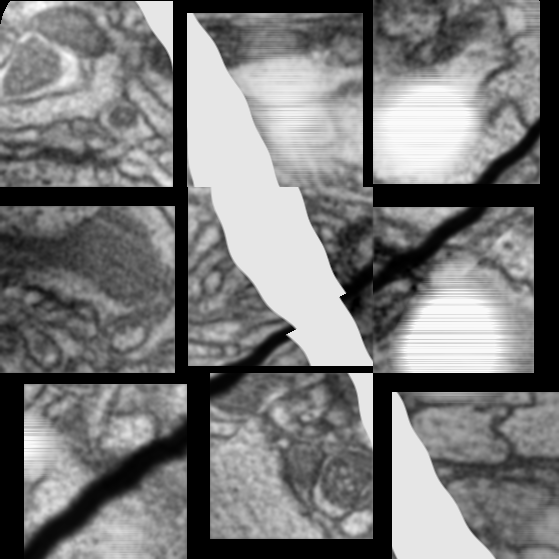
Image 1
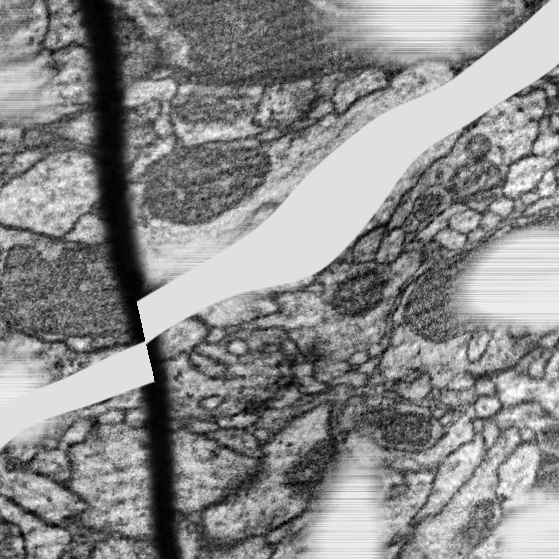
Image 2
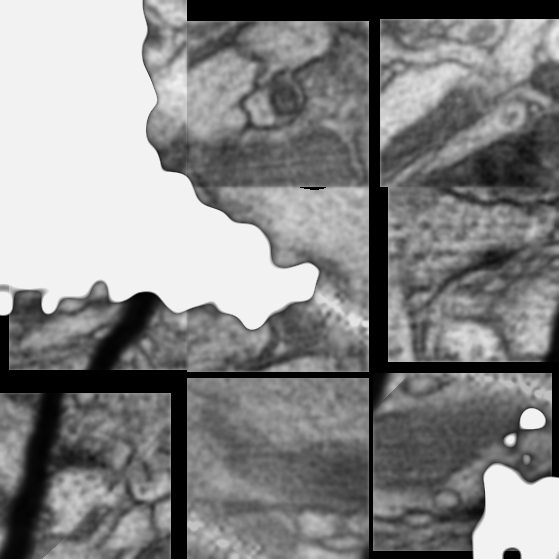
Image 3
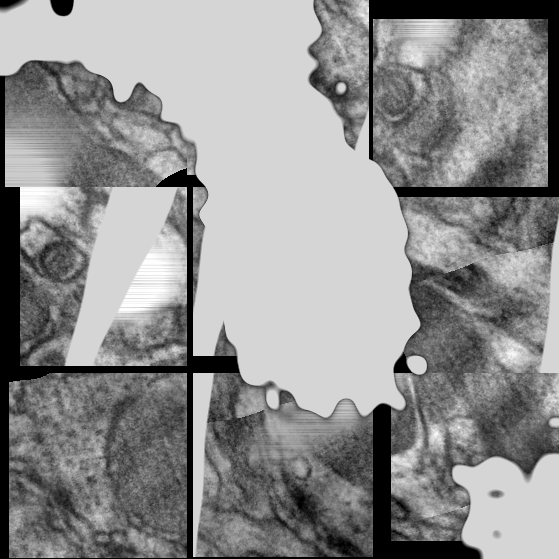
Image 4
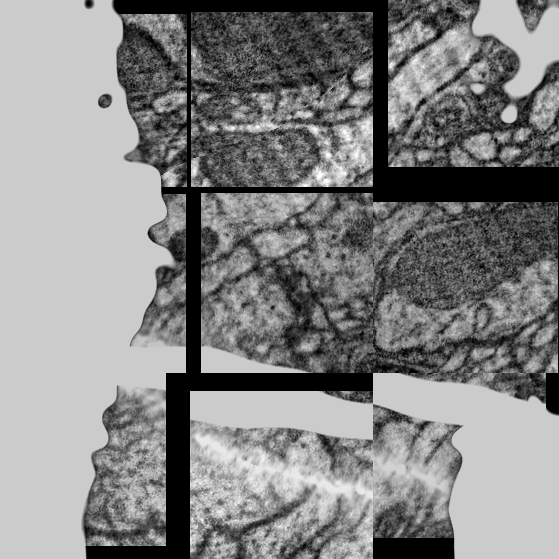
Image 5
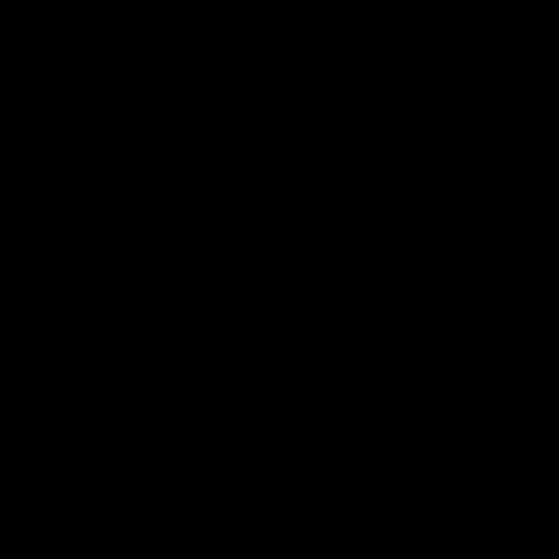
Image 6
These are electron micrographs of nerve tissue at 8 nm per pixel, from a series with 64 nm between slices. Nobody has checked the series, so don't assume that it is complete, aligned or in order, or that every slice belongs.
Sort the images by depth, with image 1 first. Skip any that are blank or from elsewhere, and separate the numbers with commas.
1, 3, 4, 5, 2

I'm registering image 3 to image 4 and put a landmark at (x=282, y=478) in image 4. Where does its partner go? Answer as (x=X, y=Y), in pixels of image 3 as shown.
(x=451, y=523)

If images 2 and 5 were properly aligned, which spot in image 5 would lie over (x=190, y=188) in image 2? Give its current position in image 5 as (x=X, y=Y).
(x=243, y=159)

